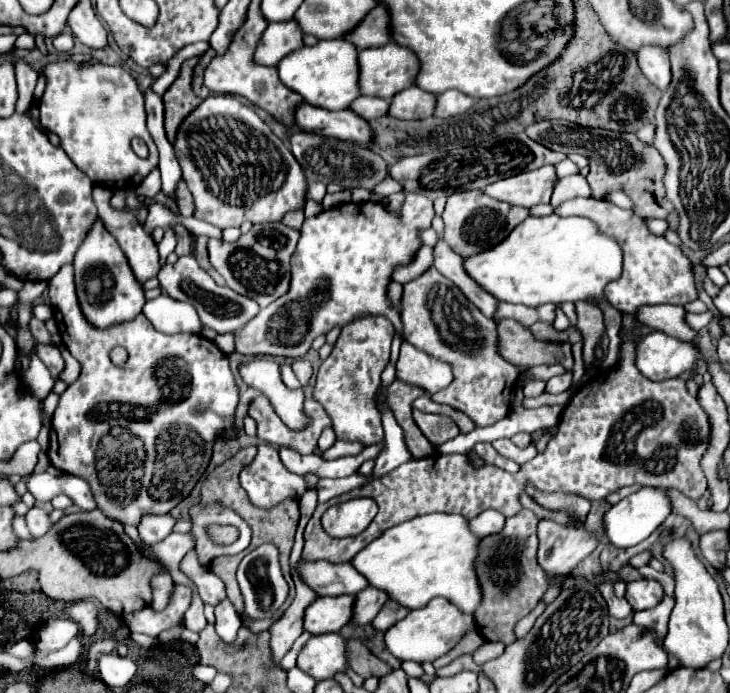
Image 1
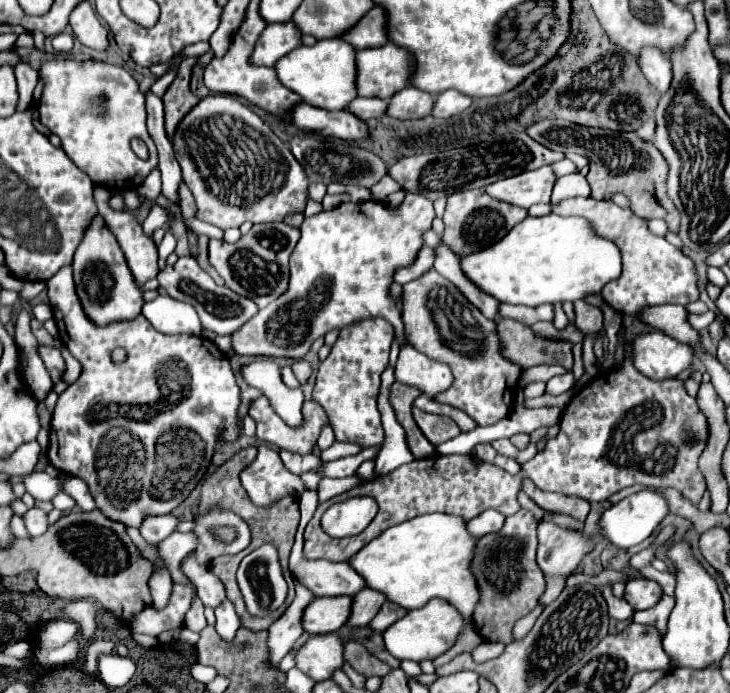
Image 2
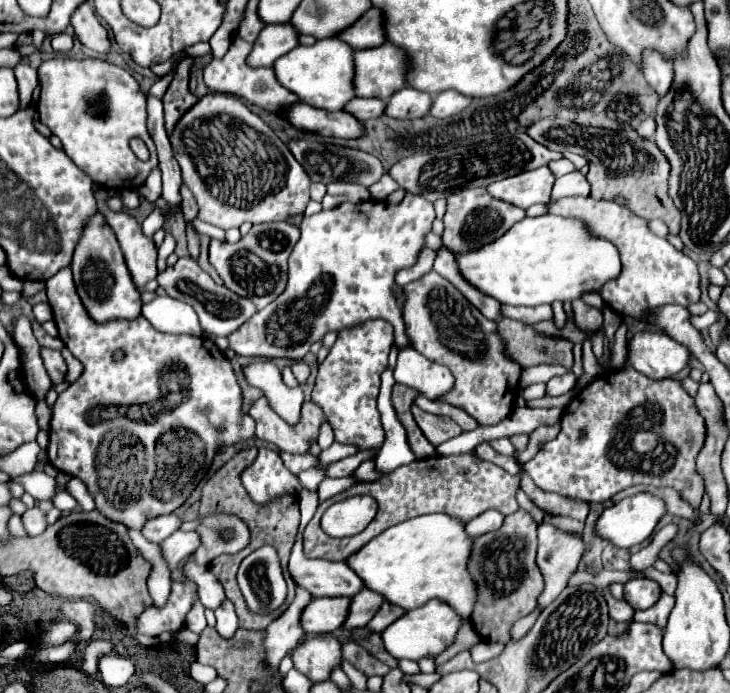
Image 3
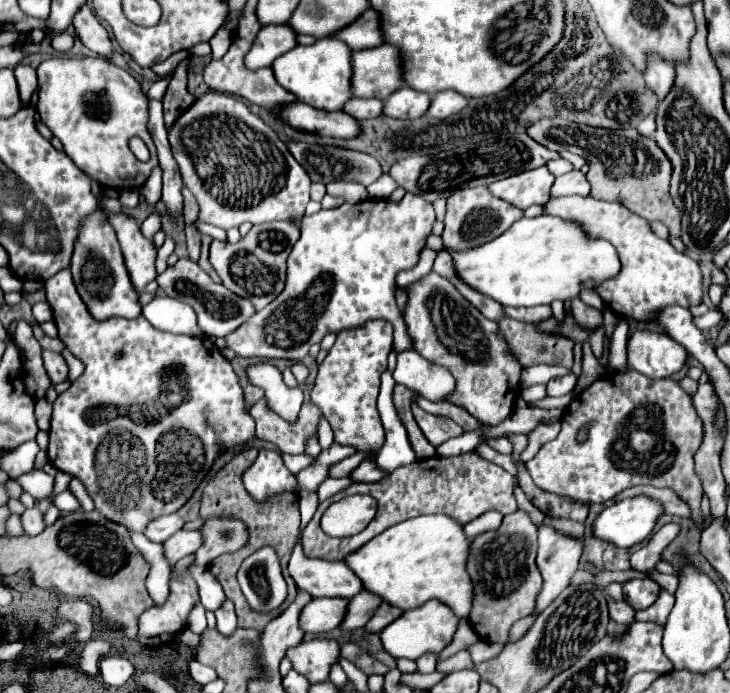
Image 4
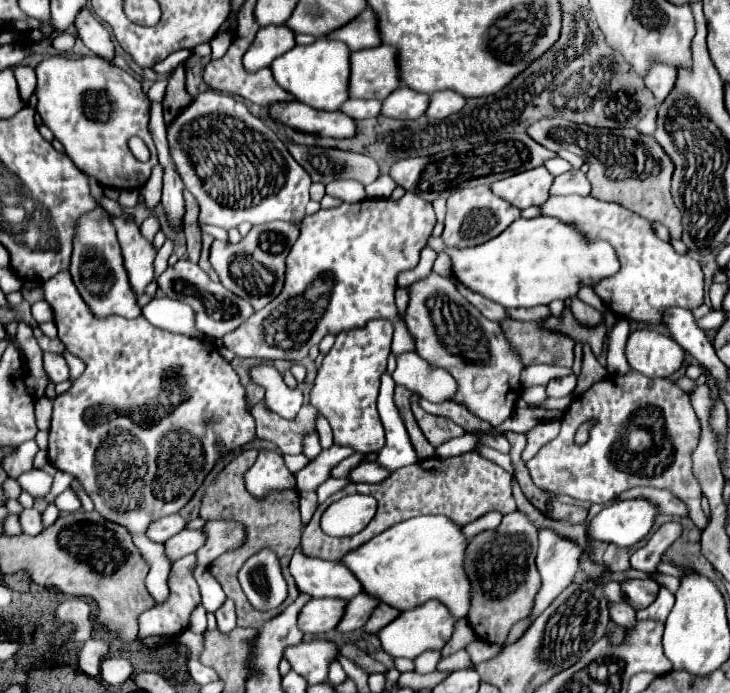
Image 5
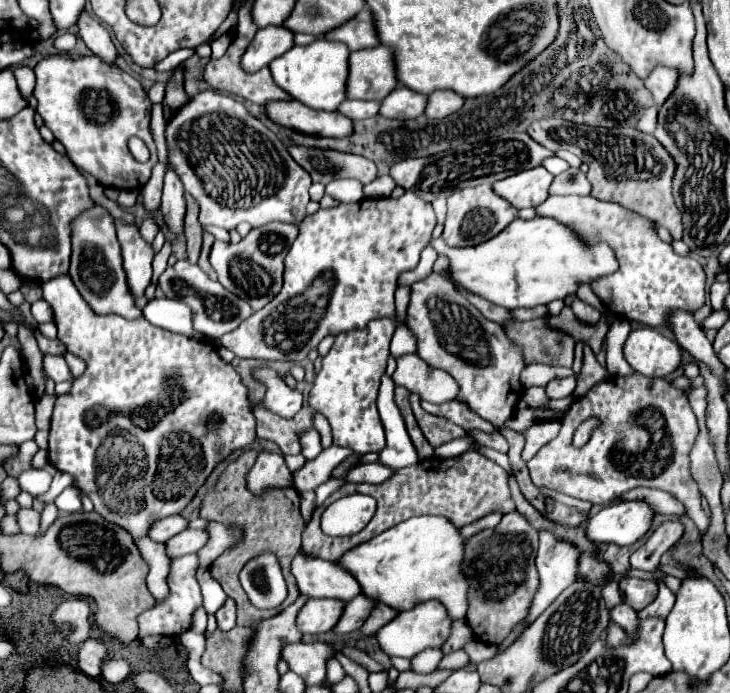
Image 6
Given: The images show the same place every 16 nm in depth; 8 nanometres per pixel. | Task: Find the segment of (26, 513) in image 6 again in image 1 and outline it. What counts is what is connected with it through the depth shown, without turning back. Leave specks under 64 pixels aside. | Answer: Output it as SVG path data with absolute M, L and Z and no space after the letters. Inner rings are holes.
M36 506L30 508L24 518L26 518L26 526L28 526L30 534L36 536L36 538L42 536L42 534L46 534L48 528L52 526L50 520L48 520L48 512L44 512L42 508L36 508Z

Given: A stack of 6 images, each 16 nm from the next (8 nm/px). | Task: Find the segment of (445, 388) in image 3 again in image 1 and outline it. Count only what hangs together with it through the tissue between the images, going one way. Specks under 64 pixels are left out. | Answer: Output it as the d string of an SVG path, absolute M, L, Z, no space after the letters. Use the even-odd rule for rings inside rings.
M404 342L396 364L396 378L410 386L418 386L428 396L432 396L452 384L452 370L450 364L434 360L424 352L416 350L412 344Z

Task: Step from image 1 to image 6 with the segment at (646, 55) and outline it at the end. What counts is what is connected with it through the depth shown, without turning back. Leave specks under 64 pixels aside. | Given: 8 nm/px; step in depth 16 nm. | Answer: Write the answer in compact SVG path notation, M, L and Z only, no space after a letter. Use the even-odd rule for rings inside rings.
M656 68L656 72L652 72L652 76L648 76L646 80L646 86L652 92L656 106L662 106L666 102L666 98L676 90L676 84L678 74L672 72L672 68Z

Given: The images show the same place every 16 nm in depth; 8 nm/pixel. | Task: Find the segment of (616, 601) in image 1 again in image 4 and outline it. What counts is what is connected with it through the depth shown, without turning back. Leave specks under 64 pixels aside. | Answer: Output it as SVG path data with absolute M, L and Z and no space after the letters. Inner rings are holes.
M620 600L620 602L608 602L608 606L610 606L610 618L614 620L614 622L618 622L618 624L624 624L626 628L630 628L634 622L636 622L636 612L632 610L632 606L628 606L624 600Z

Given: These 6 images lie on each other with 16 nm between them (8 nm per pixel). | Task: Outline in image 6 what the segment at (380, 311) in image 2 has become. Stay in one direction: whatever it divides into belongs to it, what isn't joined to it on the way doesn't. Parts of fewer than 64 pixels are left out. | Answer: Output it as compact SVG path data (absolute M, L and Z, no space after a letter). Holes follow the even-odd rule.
M404 192L400 198L366 198L354 204L338 204L328 210L320 208L316 214L306 216L298 226L300 232L284 258L284 286L280 294L262 310L246 318L234 332L214 340L214 346L228 348L238 358L302 362L322 338L362 330L372 318L392 316L398 276L416 268L422 250L430 244L434 226L436 218L432 206L412 192ZM398 324L390 344L390 354L397 359L404 354L416 352L416 338L406 324Z

